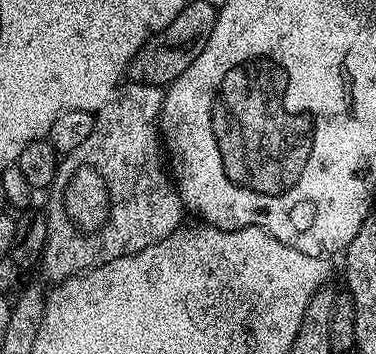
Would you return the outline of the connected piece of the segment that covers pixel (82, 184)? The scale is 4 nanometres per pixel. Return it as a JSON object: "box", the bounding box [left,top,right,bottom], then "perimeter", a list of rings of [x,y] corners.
{"box":[41,81,185,283],"perimeter":[[[136,81],[120,84],[115,94],[104,103],[95,113],[93,131],[77,151],[66,154],[58,162],[55,171],[55,181],[51,184],[47,197],[47,209],[45,216],[47,219],[47,241],[43,244],[43,256],[41,258],[41,270],[51,283],[63,281],[66,277],[74,277],[76,273],[81,273],[89,269],[96,269],[105,263],[109,263],[118,257],[133,255],[137,251],[145,251],[153,243],[165,239],[174,229],[180,228],[184,224],[185,210],[183,200],[179,197],[179,192],[175,189],[172,174],[169,172],[168,162],[165,160],[164,150],[161,148],[161,130],[159,127],[159,115],[163,112],[164,90],[158,85],[142,85]]]}

